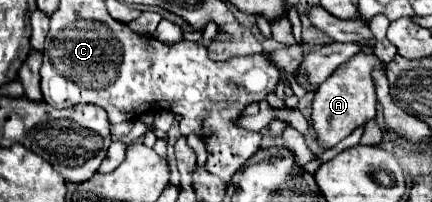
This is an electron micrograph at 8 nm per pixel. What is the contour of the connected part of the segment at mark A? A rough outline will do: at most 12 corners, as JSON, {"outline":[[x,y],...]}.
{"outline":[[362,46],[318,86],[312,124],[332,148],[376,116],[372,70]]}

